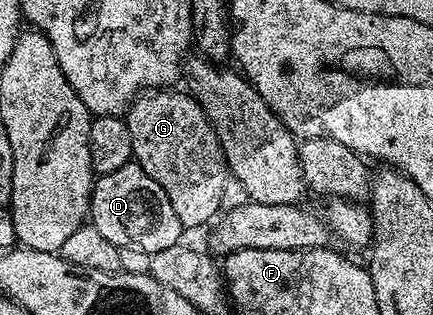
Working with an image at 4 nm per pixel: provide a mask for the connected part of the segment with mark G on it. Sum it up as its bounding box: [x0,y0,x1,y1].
[125,88,229,228]

